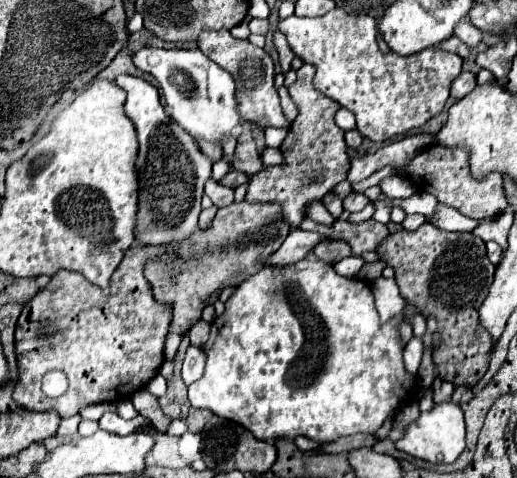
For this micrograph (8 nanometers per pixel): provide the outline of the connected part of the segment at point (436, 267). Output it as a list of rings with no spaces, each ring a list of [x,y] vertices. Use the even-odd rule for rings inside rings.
[[[427,221],[415,231],[401,229],[397,233],[391,233],[379,245],[377,255],[395,269],[395,281],[401,289],[401,295],[407,301],[411,301],[419,309],[421,315],[437,317],[437,327],[439,327],[437,331],[441,333],[441,341],[433,353],[437,375],[455,385],[469,385],[469,387],[475,385],[483,377],[483,373],[489,365],[491,351],[493,351],[493,343],[491,343],[489,335],[481,329],[479,319],[477,319],[477,309],[481,307],[483,299],[487,297],[489,287],[493,283],[493,273],[495,273],[495,265],[487,257],[483,239],[475,237],[473,233],[449,233],[449,231],[437,229],[435,225],[431,225]]]

